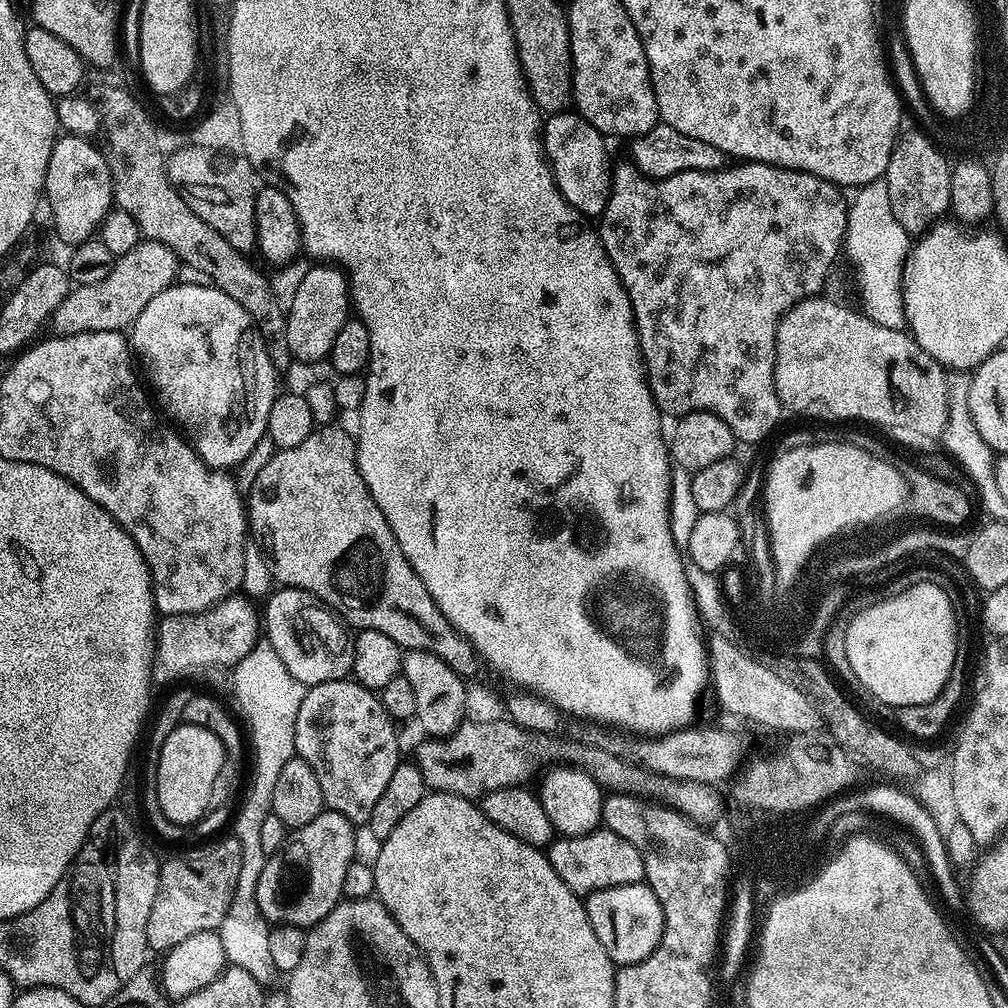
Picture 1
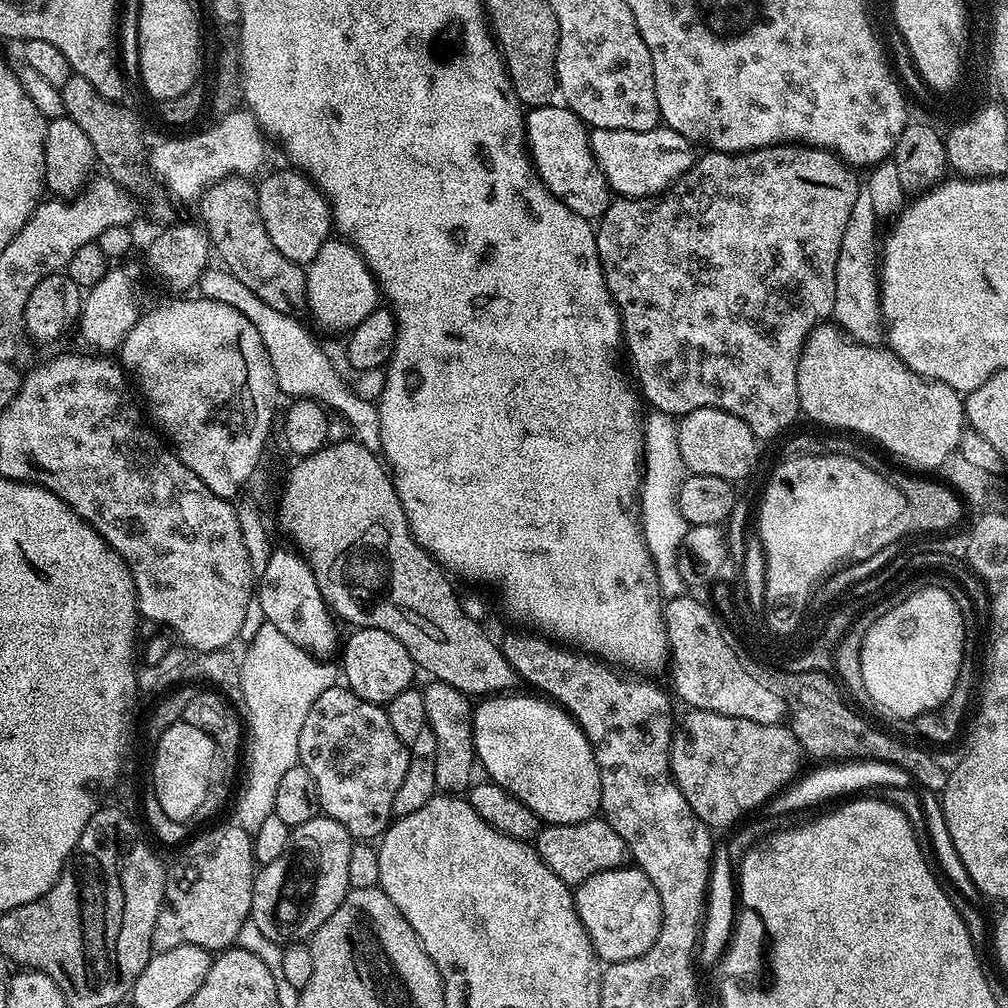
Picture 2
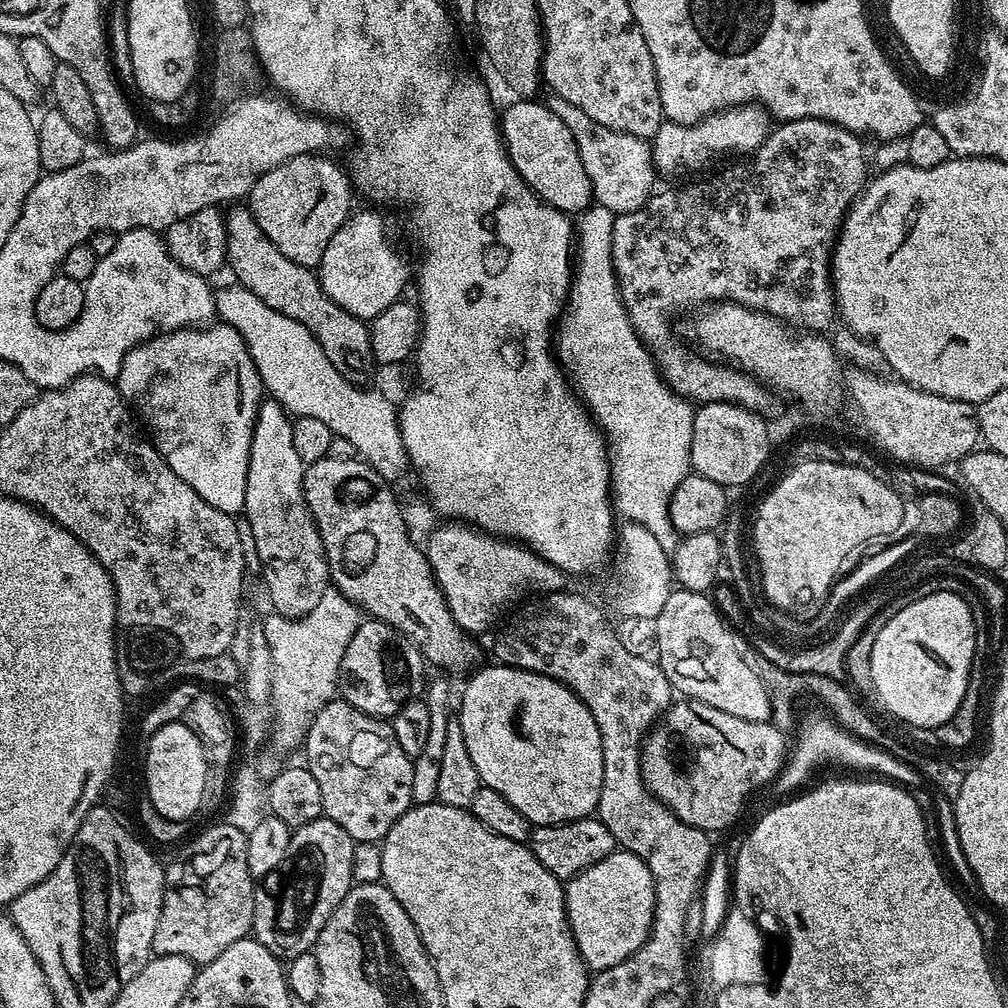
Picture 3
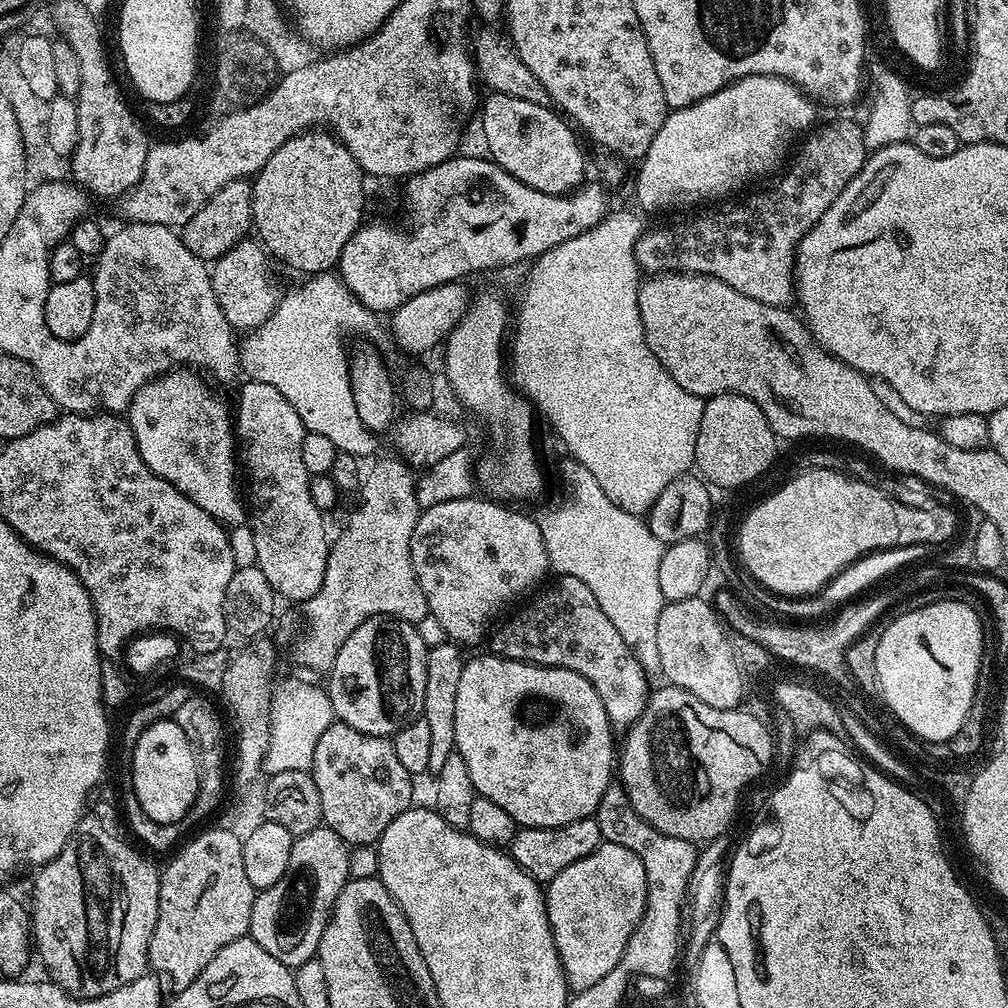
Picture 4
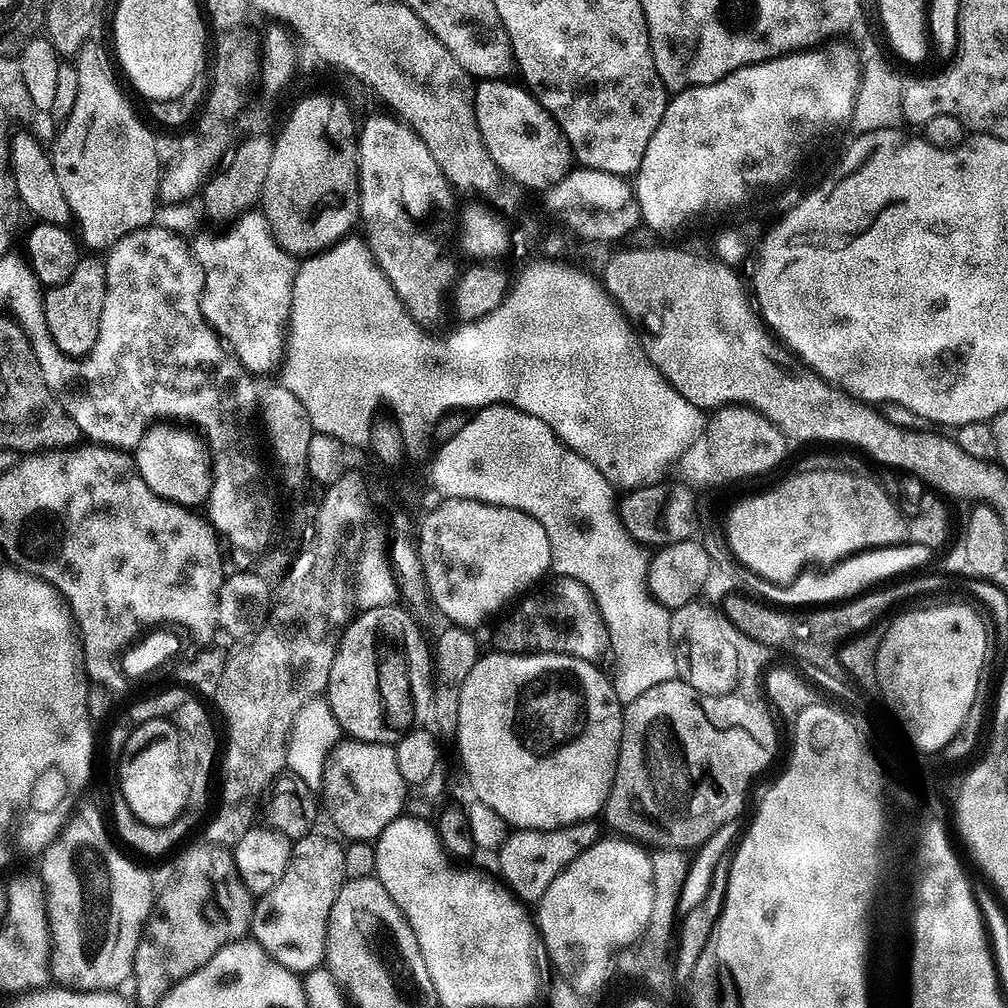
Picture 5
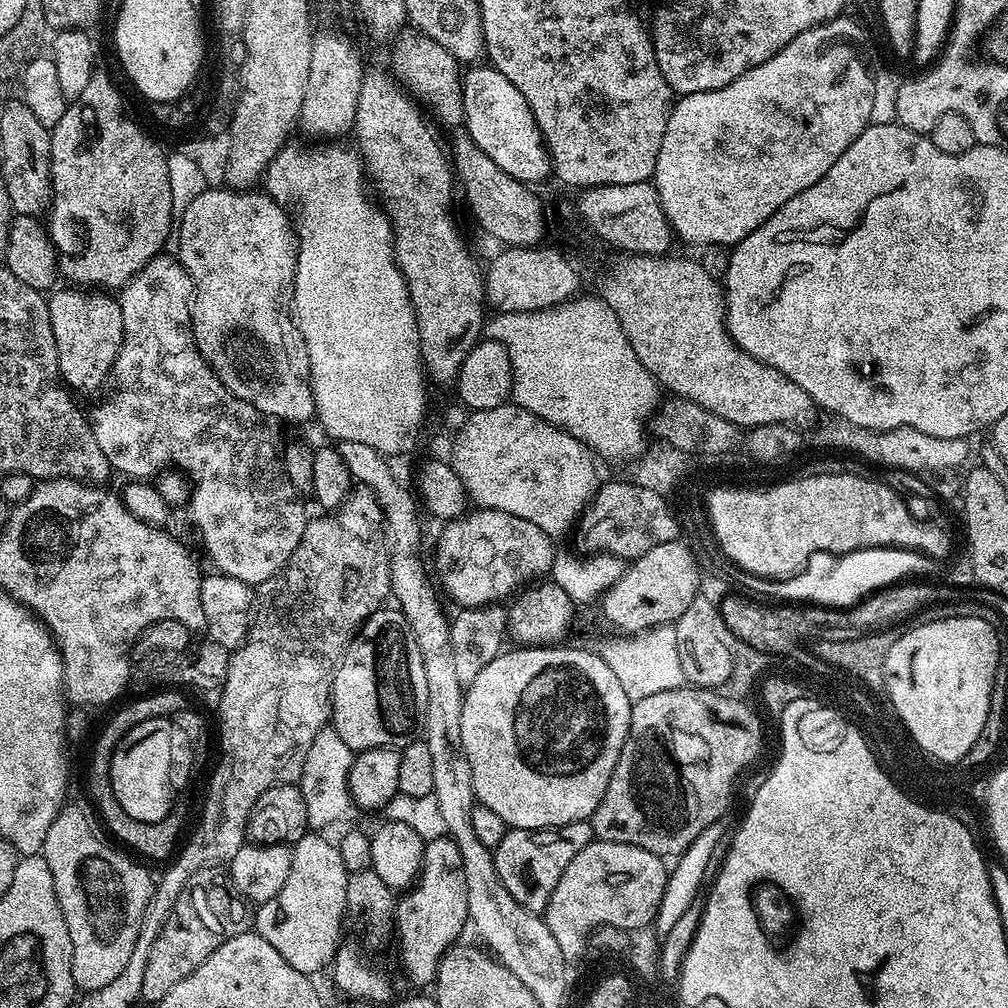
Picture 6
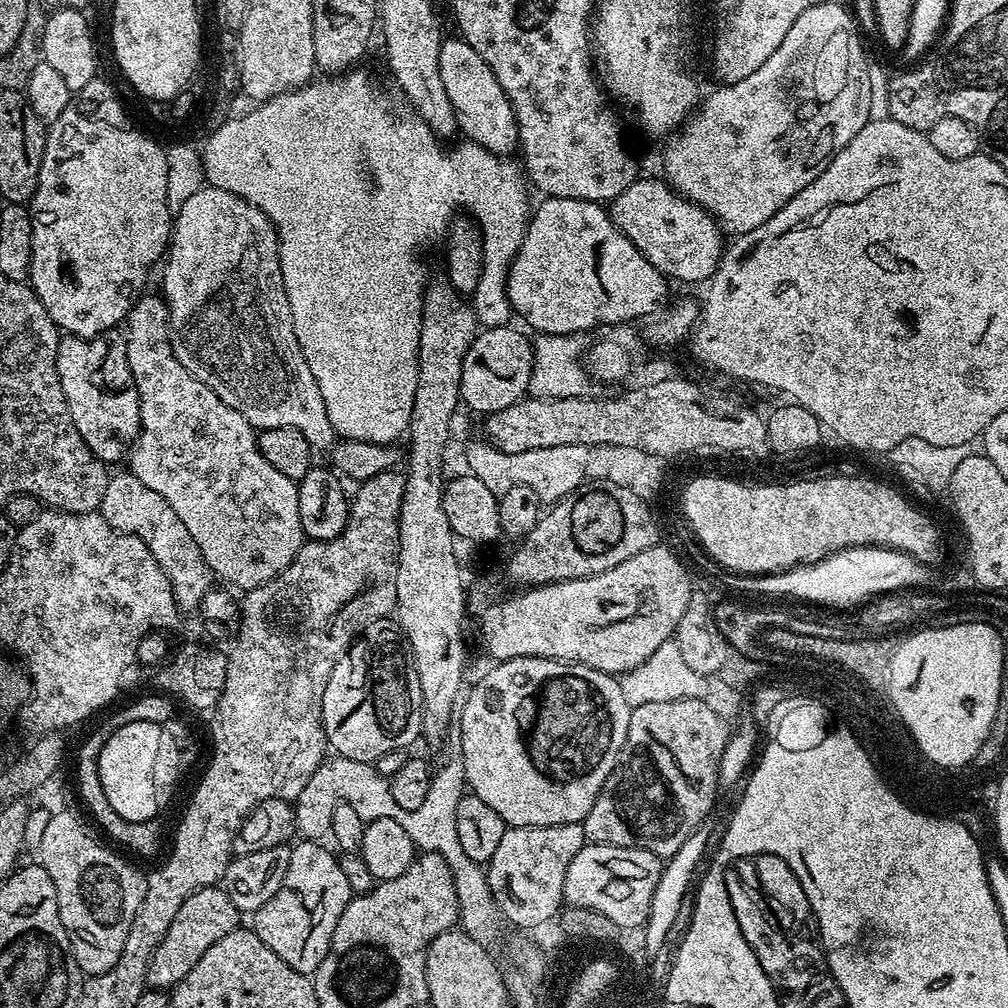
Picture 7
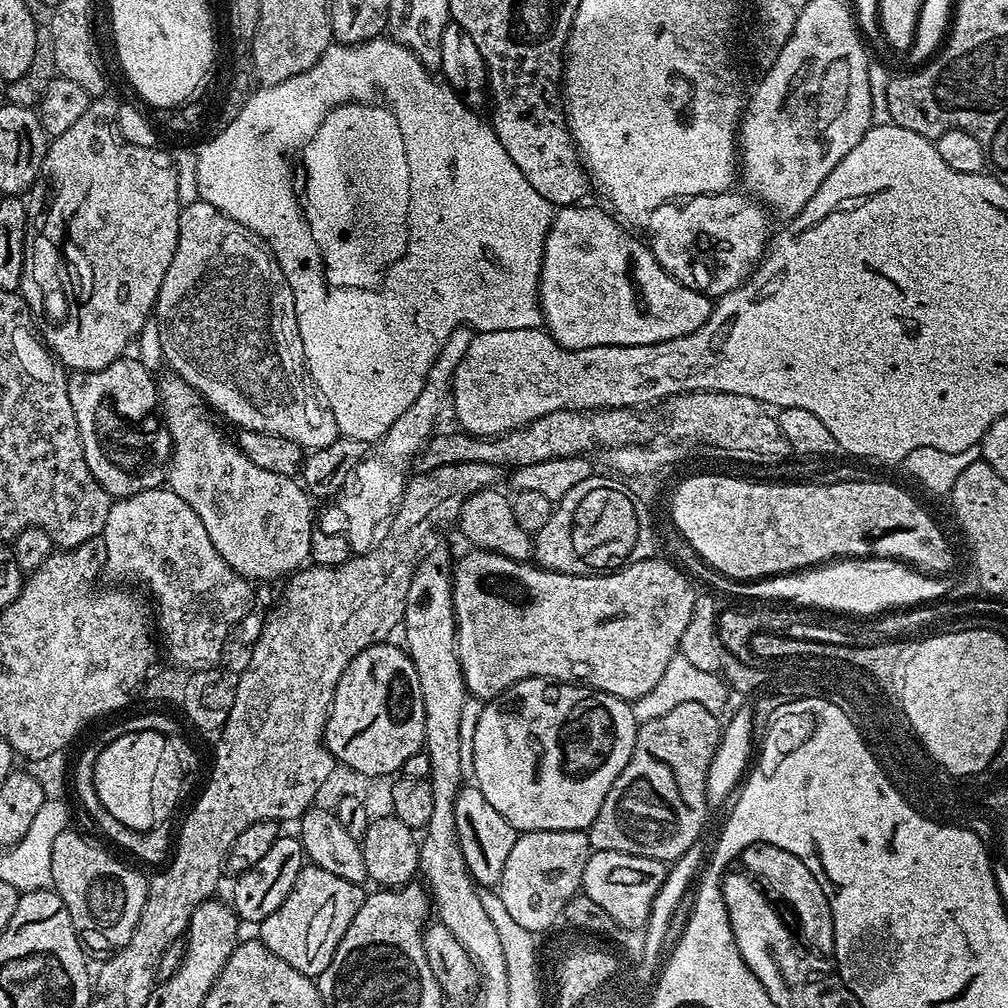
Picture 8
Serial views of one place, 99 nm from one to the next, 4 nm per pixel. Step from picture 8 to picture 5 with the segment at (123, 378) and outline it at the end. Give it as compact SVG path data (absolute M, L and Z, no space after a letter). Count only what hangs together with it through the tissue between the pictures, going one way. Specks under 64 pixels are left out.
M85 255L74 266L74 274L62 282L62 286L54 286L43 293L46 326L50 330L50 338L67 356L83 358L96 344L100 323L102 322L102 306L106 303L106 270L104 260L97 255Z

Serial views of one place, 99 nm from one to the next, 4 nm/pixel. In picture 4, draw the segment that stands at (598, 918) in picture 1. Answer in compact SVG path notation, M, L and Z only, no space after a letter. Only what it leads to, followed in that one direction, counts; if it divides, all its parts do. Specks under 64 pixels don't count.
M601 842L586 858L566 866L546 884L548 921L564 976L573 993L590 990L622 958L638 922L644 917L646 870L626 846Z

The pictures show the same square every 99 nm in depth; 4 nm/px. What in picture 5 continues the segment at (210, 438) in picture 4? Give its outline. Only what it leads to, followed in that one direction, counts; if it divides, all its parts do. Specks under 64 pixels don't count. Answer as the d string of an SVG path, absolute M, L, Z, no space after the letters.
M168 422L157 423L145 432L142 442L134 450L134 463L140 471L142 482L146 482L146 486L150 486L156 496L175 504L183 504L189 510L195 509L195 504L203 505L207 501L212 485L212 458L208 454L207 444L195 431Z

